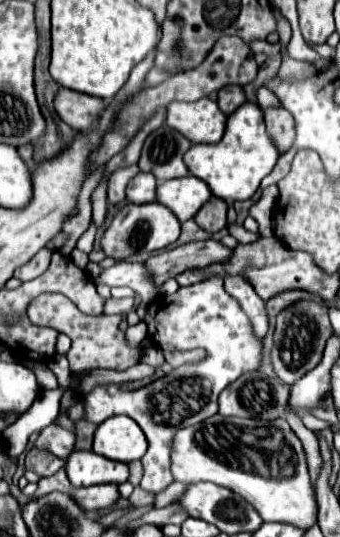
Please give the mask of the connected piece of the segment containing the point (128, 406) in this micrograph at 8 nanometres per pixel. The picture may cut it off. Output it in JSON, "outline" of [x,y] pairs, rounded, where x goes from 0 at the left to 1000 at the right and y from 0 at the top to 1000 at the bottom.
{"outline":[[[609,661],[603,672],[574,680],[521,683],[479,706],[462,706],[444,717],[403,728],[356,728],[344,717],[303,717],[244,739],[256,784],[274,784],[291,791],[315,777],[374,773],[391,784],[403,784],[403,791],[421,799],[438,821],[438,836],[415,855],[421,892],[409,903],[450,922],[474,918],[485,907],[509,899],[509,885],[497,877],[497,832],[509,825],[509,806],[521,806],[521,799],[532,795],[591,788],[597,780],[632,773],[644,732],[674,713],[685,713],[685,702],[650,702],[650,709],[626,709],[626,695],[685,695],[685,672],[662,672],[662,676],[650,669],[615,672],[615,665],[632,665],[632,661]]]}

